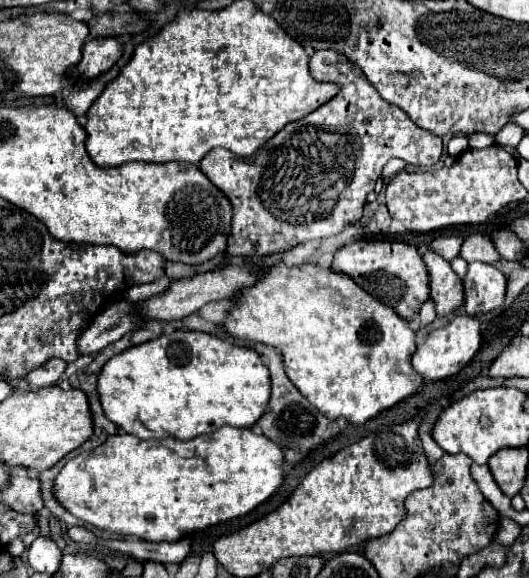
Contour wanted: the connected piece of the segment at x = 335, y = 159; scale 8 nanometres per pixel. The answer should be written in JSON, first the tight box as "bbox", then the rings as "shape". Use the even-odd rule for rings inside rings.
{"bbox":[200,50,442,256],"shape":[[[316,50],[310,58],[310,72],[320,82],[336,82],[340,86],[340,92],[328,104],[298,122],[286,124],[250,158],[234,156],[224,148],[214,148],[200,162],[200,170],[232,204],[232,230],[226,240],[228,256],[278,254],[300,242],[338,234],[350,222],[362,218],[366,196],[374,190],[380,172],[390,158],[402,158],[408,164],[432,168],[442,156],[442,138],[418,130],[404,110],[398,110],[398,106],[380,98],[362,70],[344,54],[334,50]]]}

